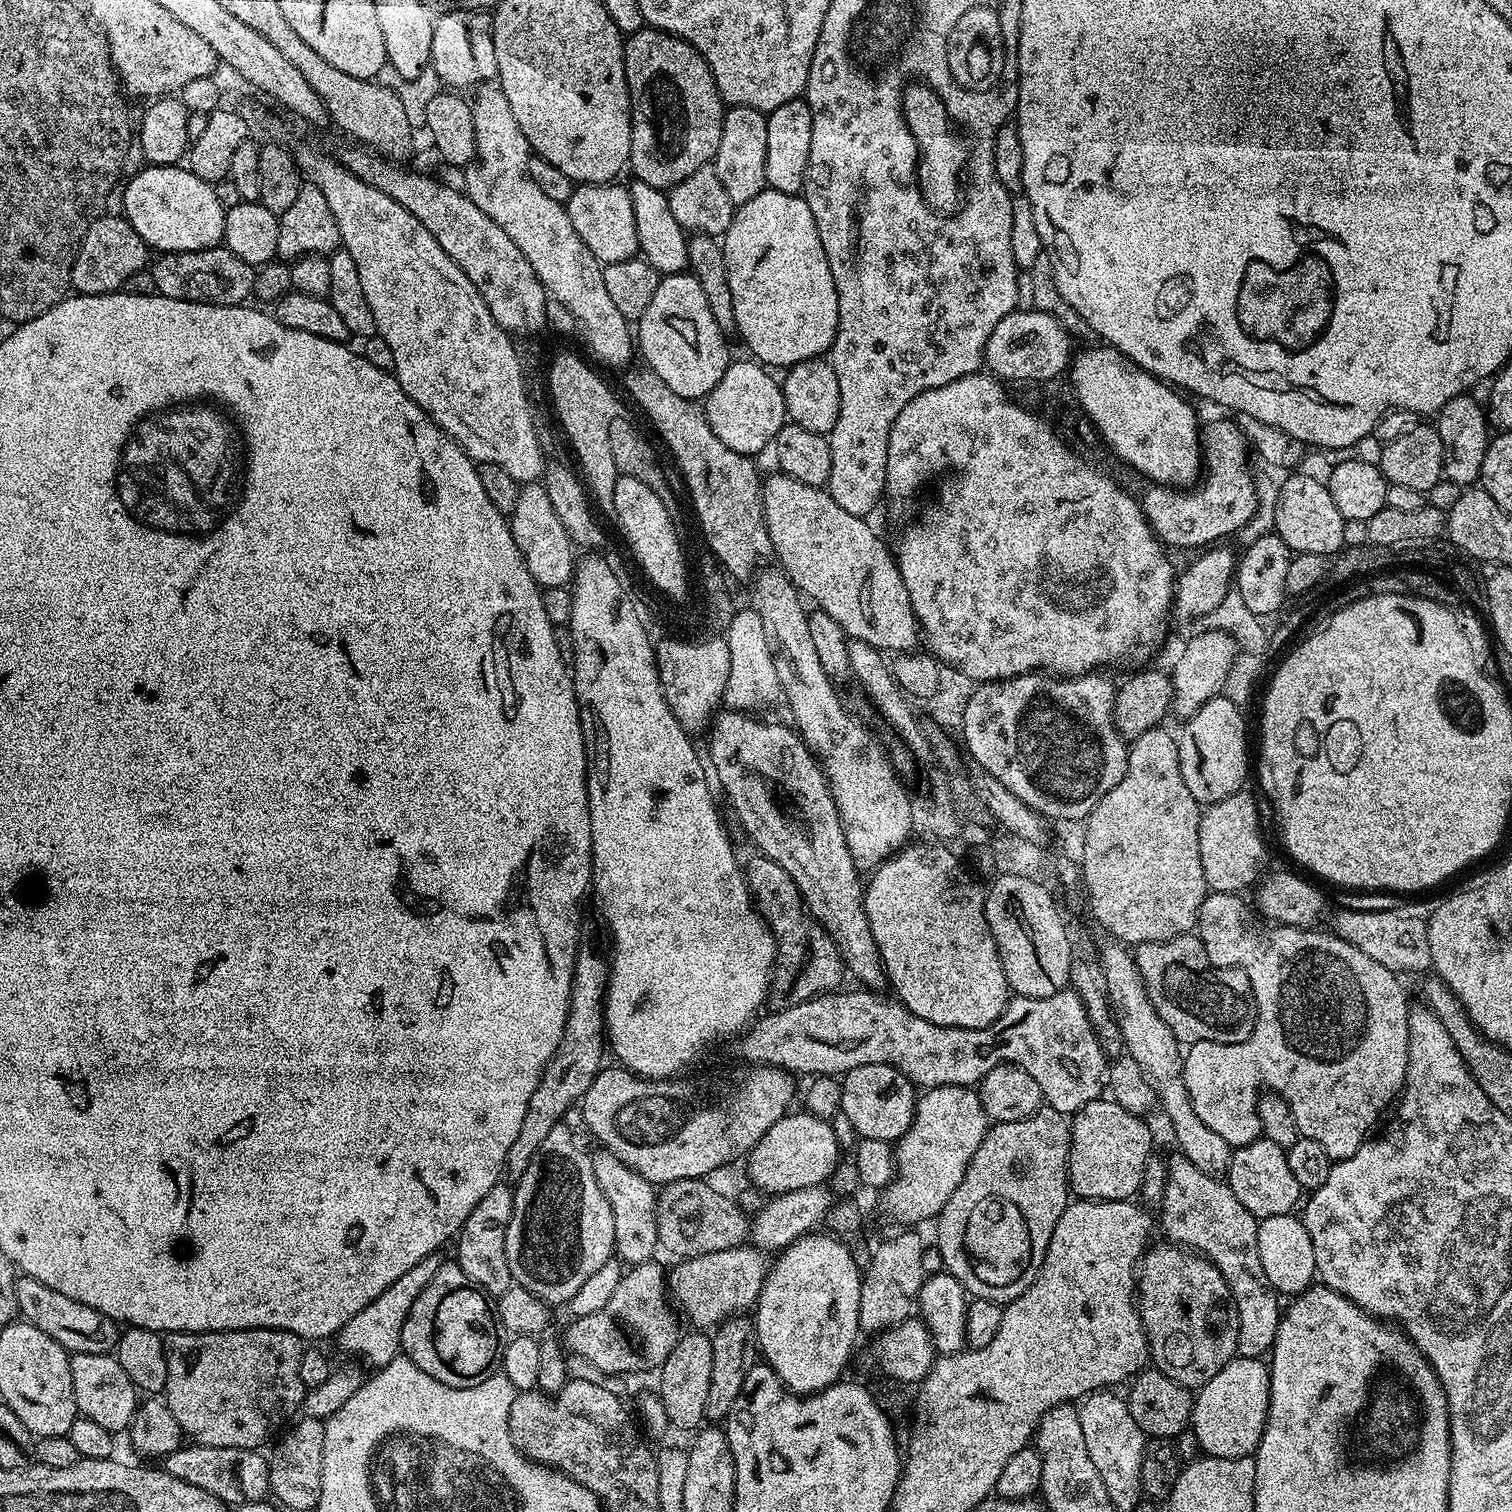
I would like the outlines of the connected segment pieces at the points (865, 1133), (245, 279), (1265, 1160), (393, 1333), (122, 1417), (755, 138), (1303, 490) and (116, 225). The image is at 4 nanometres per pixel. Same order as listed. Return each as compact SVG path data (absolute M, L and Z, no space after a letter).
M892 1064L858 1066L854 1070L843 1073L840 1089L842 1090L840 1110L843 1119L848 1119L848 1124L857 1132L857 1137L865 1140L887 1140L889 1142L895 1142L904 1137L916 1113L918 1092L912 1081L903 1075L900 1069L895 1068Z
M223 246L193 252L165 252L151 261L150 271L154 274L154 286L159 295L199 304L229 306L243 305L247 301L244 299L252 296L256 277L253 265L242 262L242 258Z
M1263 1138L1233 1151L1228 1160L1226 1182L1234 1190L1234 1198L1238 1198L1238 1202L1242 1202L1242 1206L1246 1206L1246 1210L1250 1210L1257 1221L1271 1216L1287 1216L1295 1209L1292 1207L1296 1203L1299 1205L1302 1200L1302 1189L1290 1171L1287 1151Z
M431 1252L426 1258L422 1258L422 1262L410 1266L410 1270L406 1270L406 1274L398 1278L398 1282L382 1290L382 1294L378 1294L378 1298L374 1298L374 1302L370 1302L366 1310L358 1310L358 1314L354 1314L354 1318L350 1318L350 1322L346 1322L346 1326L340 1328L334 1337L334 1343L348 1355L348 1358L355 1358L361 1365L372 1370L384 1368L393 1358L401 1355L400 1339L406 1314L410 1314L410 1306L414 1306L418 1294L422 1294L422 1290L430 1286L430 1278L438 1274L444 1263L445 1257L440 1252Z
M78 1354L69 1355L70 1382L74 1382L74 1402L76 1411L81 1416L90 1418L90 1422L98 1422L105 1430L120 1434L131 1424L138 1407L138 1390L126 1370L117 1362L112 1354Z
M729 107L722 122L722 142L718 142L718 150L714 167L718 174L718 182L730 194L733 205L739 206L750 202L754 194L764 191L766 187L766 122L765 113L753 108Z
M1297 471L1289 474L1281 493L1278 494L1276 510L1275 535L1286 542L1288 549L1302 554L1318 554L1325 558L1335 557L1345 547L1343 540L1344 519L1338 514L1338 506L1334 506L1334 498L1330 498L1330 490L1323 479L1307 476Z
M101 214L86 230L80 248L76 252L76 261L72 267L72 288L82 296L97 296L107 292L121 291L130 278L130 274L138 274L138 270L146 267L150 260L148 243L130 226L130 222L121 216Z

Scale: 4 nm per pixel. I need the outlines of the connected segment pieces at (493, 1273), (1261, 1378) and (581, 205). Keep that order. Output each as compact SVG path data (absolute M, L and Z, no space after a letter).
M507 1183L490 1186L490 1191L483 1196L482 1202L478 1202L474 1210L470 1210L470 1218L466 1218L466 1222L460 1227L458 1239L455 1241L455 1263L460 1265L470 1282L474 1282L493 1298L498 1298L514 1284L510 1274L510 1262L506 1262L506 1230L514 1214L516 1194L513 1185Z
M1236 1356L1210 1382L1206 1382L1195 1393L1192 1401L1192 1422L1190 1430L1198 1438L1200 1452L1206 1456L1218 1458L1242 1458L1252 1456L1260 1445L1264 1433L1264 1423L1268 1417L1268 1403L1270 1402L1269 1365L1263 1359L1255 1360L1245 1356Z
M623 183L581 184L573 187L566 207L570 222L574 222L574 230L578 230L578 238L586 242L601 265L626 262L640 252L638 230L634 226L634 206Z

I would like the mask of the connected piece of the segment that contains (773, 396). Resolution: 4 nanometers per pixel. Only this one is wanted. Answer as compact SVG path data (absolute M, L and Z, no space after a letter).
M733 359L729 363L726 374L722 374L722 382L710 390L702 407L708 419L708 432L716 436L722 446L730 446L730 450L743 456L755 457L756 452L775 441L778 430L786 423L786 413L781 381L777 377L775 380L772 377L775 375L765 365L747 359Z

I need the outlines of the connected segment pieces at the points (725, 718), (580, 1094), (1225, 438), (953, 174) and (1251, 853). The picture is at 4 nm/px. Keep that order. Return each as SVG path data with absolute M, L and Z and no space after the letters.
M744 710L717 711L707 733L716 780L724 787L745 834L763 855L790 874L812 919L822 925L840 951L851 979L861 980L868 990L887 989L888 976L864 909L862 876L854 866L850 846L846 846L838 806L824 771L799 732L787 723L767 724L752 716Z
M581 947L576 953L576 965L572 975L572 993L568 1017L564 1027L564 1037L552 1061L544 1067L540 1076L540 1085L530 1098L530 1106L526 1106L526 1118L522 1118L522 1130L518 1130L518 1138L510 1145L504 1163L507 1175L519 1182L526 1166L534 1158L538 1146L554 1130L554 1126L565 1119L568 1107L572 1103L583 1101L586 1090L590 1090L590 1082L600 1072L606 1056L606 1029L604 1027L604 993L608 991L609 961L604 960L596 952Z
M1228 419L1212 420L1203 425L1200 434L1202 483L1199 487L1177 490L1152 484L1142 495L1142 507L1152 527L1151 535L1169 549L1207 549L1223 541L1220 540L1223 536L1235 537L1255 516L1259 502L1250 467L1250 445L1235 419Z
M912 82L905 87L902 111L906 126L920 149L920 159L916 161L916 185L920 187L922 198L933 212L951 214L962 203L962 177L968 163L969 145L964 145L952 133L954 125L942 98L927 84Z
M1248 790L1230 794L1201 811L1198 854L1202 854L1202 874L1206 874L1211 891L1240 894L1245 891L1243 888L1251 889L1261 879L1268 848L1260 833L1260 808Z

